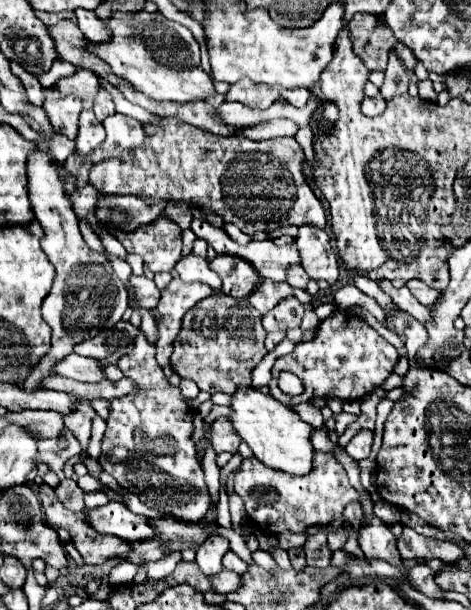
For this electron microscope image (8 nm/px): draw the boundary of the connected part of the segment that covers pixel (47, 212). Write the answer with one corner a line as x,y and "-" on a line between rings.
35,152
29,156
27,174
29,174
31,206
35,218
45,230
45,236
41,238
41,248
57,270
53,288
41,306
43,318
53,330
51,350
39,360
39,364
35,366
35,370
31,372
31,376
23,386
27,392
35,392
43,388
43,380
57,376
57,372
53,370
55,364
59,364
65,356
69,356
79,342
83,342
85,338
93,338
101,330
105,330
109,322
119,322
129,304
127,304
127,290
113,272
111,262
101,252
95,252
85,244
79,232
79,220
71,204
67,202
63,186
59,182
55,162
45,154

